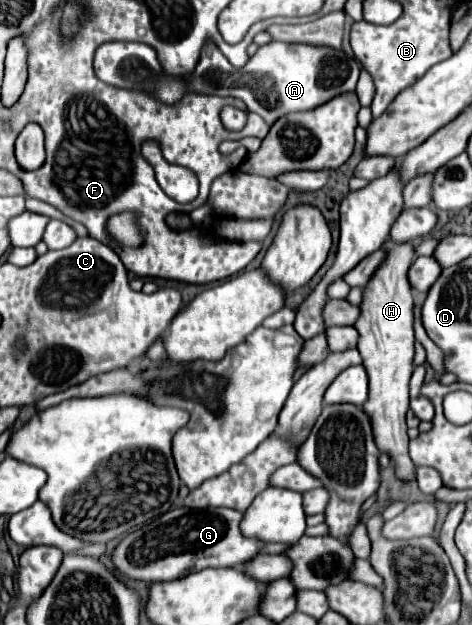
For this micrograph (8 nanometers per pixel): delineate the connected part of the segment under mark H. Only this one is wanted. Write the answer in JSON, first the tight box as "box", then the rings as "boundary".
{"box":[355,240,415,480],"boundary":[[[389,240],[385,242],[387,246],[387,260],[381,264],[379,272],[373,274],[371,282],[367,284],[367,296],[363,296],[361,302],[361,316],[355,322],[355,328],[359,332],[359,346],[357,350],[363,356],[363,366],[369,374],[369,398],[363,404],[363,410],[371,416],[373,422],[373,436],[375,444],[379,450],[387,452],[395,460],[395,472],[401,480],[413,480],[415,478],[415,464],[411,462],[407,454],[407,424],[405,424],[405,414],[409,410],[409,378],[413,372],[413,296],[411,296],[411,284],[407,270],[413,262],[413,244],[391,244]]]}

